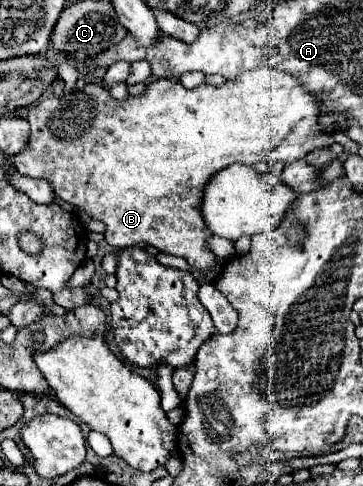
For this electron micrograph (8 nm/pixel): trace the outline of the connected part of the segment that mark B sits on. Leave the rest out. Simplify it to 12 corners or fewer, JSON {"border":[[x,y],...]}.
{"border":[[259,66],[29,108],[17,170],[135,244],[219,266],[203,188],[335,140]]}

